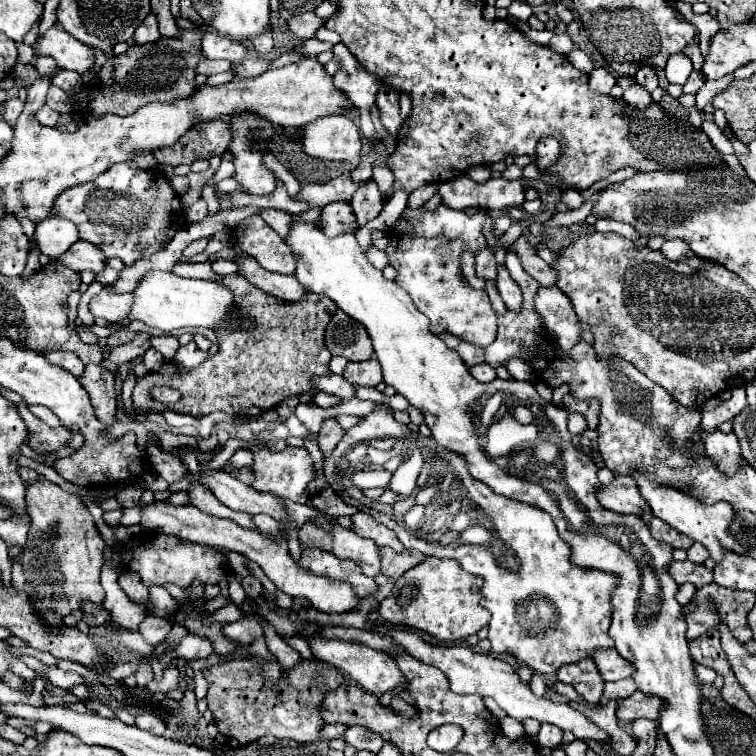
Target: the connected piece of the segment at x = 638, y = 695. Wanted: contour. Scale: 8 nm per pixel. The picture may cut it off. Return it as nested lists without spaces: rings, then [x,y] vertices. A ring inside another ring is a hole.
[[[637,690],[633,696],[625,698],[619,702],[619,712],[617,718],[631,722],[637,718],[647,718],[647,720],[657,720],[661,716],[661,708],[665,704],[657,696],[647,696],[645,692]]]

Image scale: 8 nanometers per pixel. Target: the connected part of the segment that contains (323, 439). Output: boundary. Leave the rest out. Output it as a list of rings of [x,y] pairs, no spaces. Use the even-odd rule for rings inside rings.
[[[327,418],[321,424],[321,432],[319,432],[319,448],[323,452],[323,456],[331,456],[331,452],[335,450],[337,442],[345,436],[343,426],[335,420],[335,418]]]

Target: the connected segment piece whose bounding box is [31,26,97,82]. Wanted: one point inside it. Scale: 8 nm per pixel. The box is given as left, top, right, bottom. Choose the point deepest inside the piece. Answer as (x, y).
(69, 53)

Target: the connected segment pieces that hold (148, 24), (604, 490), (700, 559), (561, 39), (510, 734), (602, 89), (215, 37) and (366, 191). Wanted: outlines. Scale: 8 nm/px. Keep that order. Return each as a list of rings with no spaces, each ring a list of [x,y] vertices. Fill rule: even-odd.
[[[149,14],[145,22],[135,30],[135,42],[137,44],[147,44],[147,42],[157,42],[161,38],[159,28],[157,28],[157,18]]]
[[[615,476],[613,482],[601,484],[597,488],[597,498],[607,510],[621,514],[641,516],[643,512],[649,512],[649,504],[641,498],[631,476]]]
[[[695,542],[689,550],[687,550],[687,558],[695,564],[703,564],[709,558],[709,550],[705,550],[705,546],[701,546],[699,542]]]
[[[559,34],[559,36],[551,38],[549,48],[553,48],[557,54],[569,54],[571,48],[573,48],[573,42],[571,42],[571,38],[567,34]]]
[[[505,716],[505,718],[501,720],[501,730],[503,730],[505,738],[509,738],[511,742],[515,742],[515,740],[519,740],[519,738],[523,738],[523,736],[525,736],[523,724],[521,724],[521,722],[517,722],[515,718],[509,718],[509,716]]]
[[[593,68],[589,74],[589,88],[599,92],[599,94],[609,94],[611,88],[615,86],[615,78],[605,70],[605,68]]]
[[[207,32],[203,36],[201,46],[203,46],[203,54],[207,58],[225,58],[231,64],[241,62],[247,56],[247,48],[241,42],[229,40],[217,32]]]
[[[373,178],[357,188],[357,192],[351,198],[351,208],[355,212],[359,226],[365,226],[369,220],[379,216],[379,212],[383,210],[383,200],[377,182]]]

